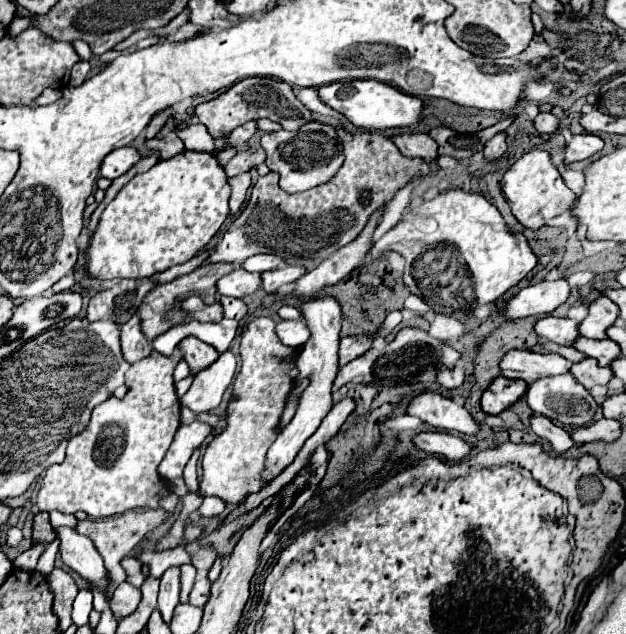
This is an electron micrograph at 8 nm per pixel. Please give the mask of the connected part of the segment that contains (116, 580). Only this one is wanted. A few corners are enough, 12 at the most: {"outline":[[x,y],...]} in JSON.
{"outline":[[161,506],[127,510],[109,520],[77,522],[77,532],[101,546],[112,597],[129,556],[147,528],[173,514]]}

